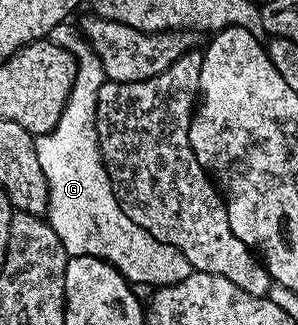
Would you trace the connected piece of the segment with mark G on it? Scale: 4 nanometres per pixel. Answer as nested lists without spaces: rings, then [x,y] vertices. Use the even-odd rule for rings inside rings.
[[[71,22],[58,24],[47,37],[75,57],[75,82],[66,100],[58,124],[35,141],[38,164],[45,174],[48,189],[47,221],[61,238],[68,257],[96,256],[119,269],[132,285],[162,286],[176,284],[191,275],[189,258],[168,244],[162,244],[153,234],[137,226],[125,214],[115,197],[107,168],[100,154],[96,132],[96,104],[100,88],[107,82],[98,55],[78,27]]]

